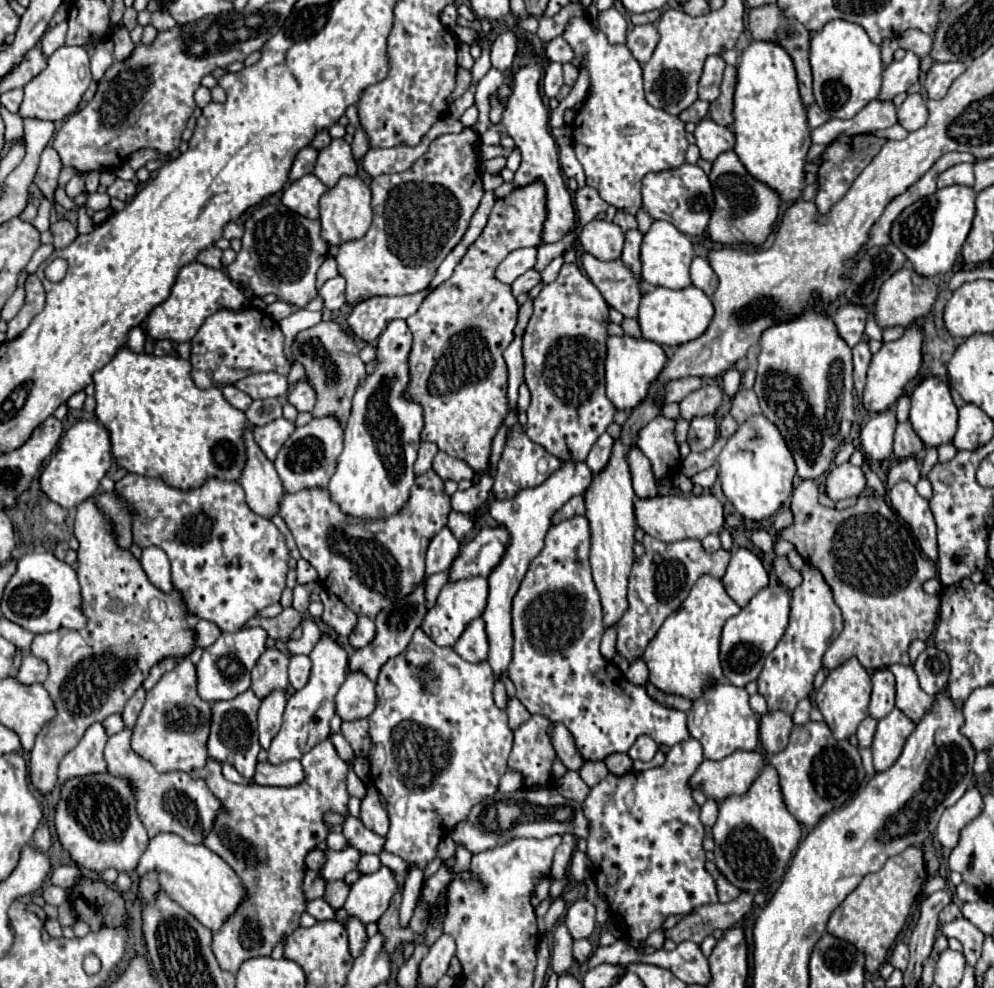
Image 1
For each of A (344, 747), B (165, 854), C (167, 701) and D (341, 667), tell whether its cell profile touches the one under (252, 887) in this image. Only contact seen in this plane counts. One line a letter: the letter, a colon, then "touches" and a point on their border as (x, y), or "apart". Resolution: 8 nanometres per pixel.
A: touches (337, 751)
B: touches (238, 881)
C: touches (199, 767)
D: touches (314, 746)

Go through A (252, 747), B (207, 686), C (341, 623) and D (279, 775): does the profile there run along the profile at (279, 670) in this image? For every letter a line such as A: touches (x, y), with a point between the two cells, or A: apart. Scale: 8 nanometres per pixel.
A: touches (255, 693)
B: touches (254, 666)
C: apart
D: apart

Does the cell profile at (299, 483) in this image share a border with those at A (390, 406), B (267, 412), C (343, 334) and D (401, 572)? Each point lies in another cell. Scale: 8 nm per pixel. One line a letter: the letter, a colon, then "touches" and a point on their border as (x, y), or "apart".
A: touches (337, 457)
B: apart
C: touches (331, 414)
D: touches (306, 488)

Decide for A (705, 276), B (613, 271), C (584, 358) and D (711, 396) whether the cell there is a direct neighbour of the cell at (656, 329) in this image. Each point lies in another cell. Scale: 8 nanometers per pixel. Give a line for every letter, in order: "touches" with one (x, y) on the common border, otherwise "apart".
A: touches (701, 290)
B: touches (639, 304)
C: apart
D: apart

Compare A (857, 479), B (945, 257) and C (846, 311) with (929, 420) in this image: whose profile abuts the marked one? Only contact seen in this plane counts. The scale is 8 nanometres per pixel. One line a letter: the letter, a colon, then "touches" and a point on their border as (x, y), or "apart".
A: apart
B: apart
C: apart

